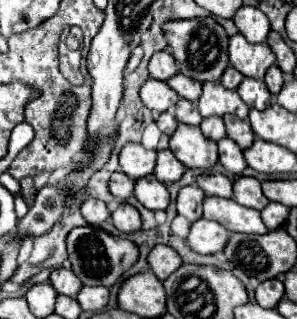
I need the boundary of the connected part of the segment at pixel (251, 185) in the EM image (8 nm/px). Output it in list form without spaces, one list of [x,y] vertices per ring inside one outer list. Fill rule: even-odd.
[[[246,176],[234,182],[234,200],[252,210],[262,210],[268,204],[268,198],[262,194],[260,182],[256,178],[246,178]]]

